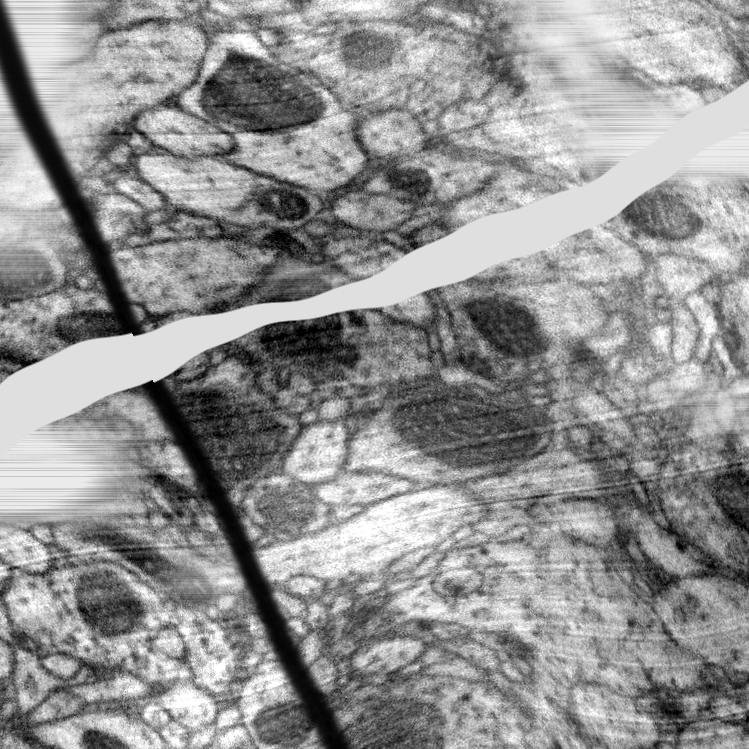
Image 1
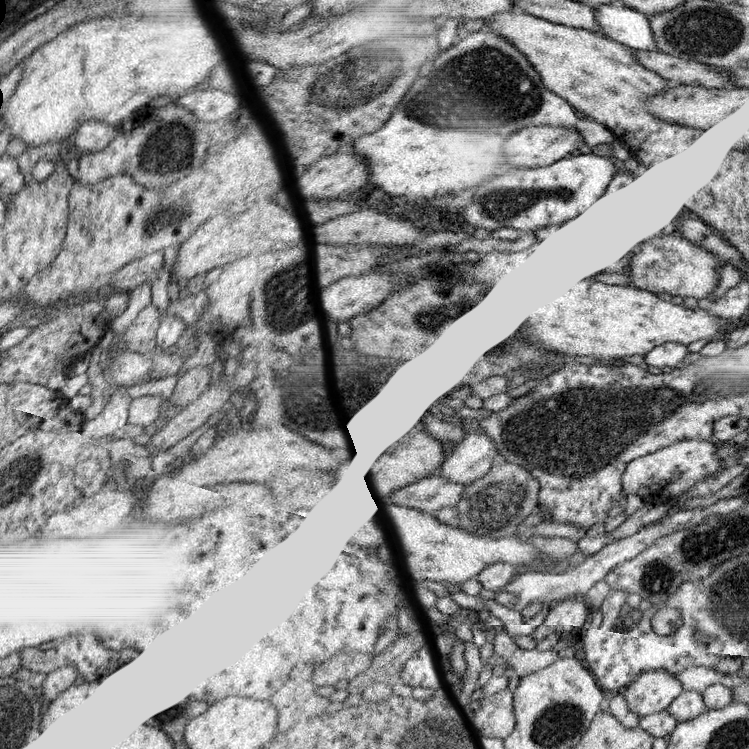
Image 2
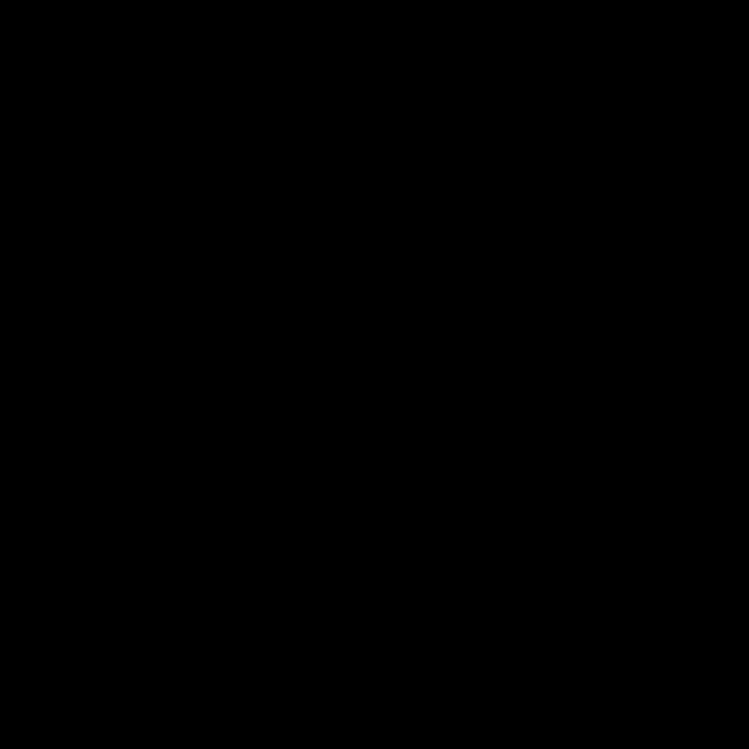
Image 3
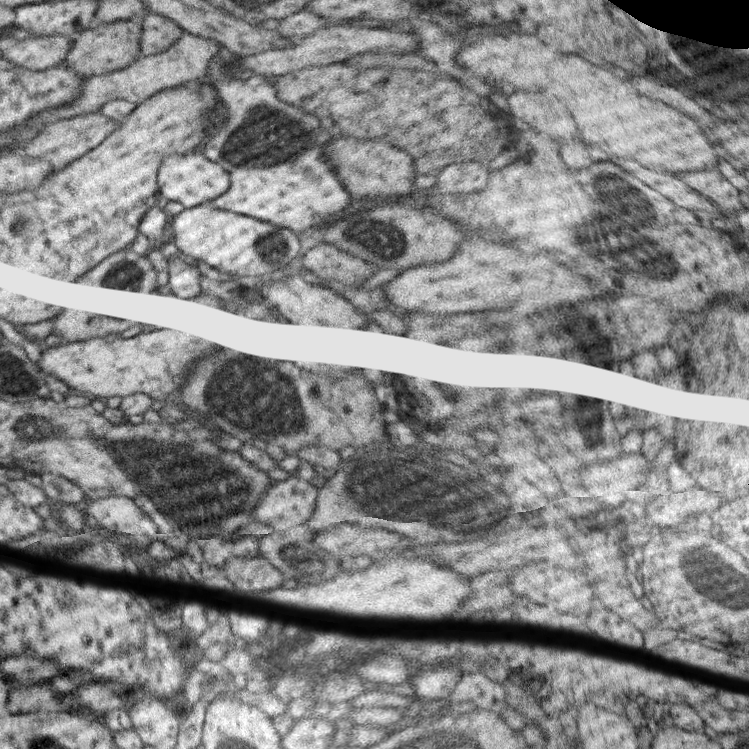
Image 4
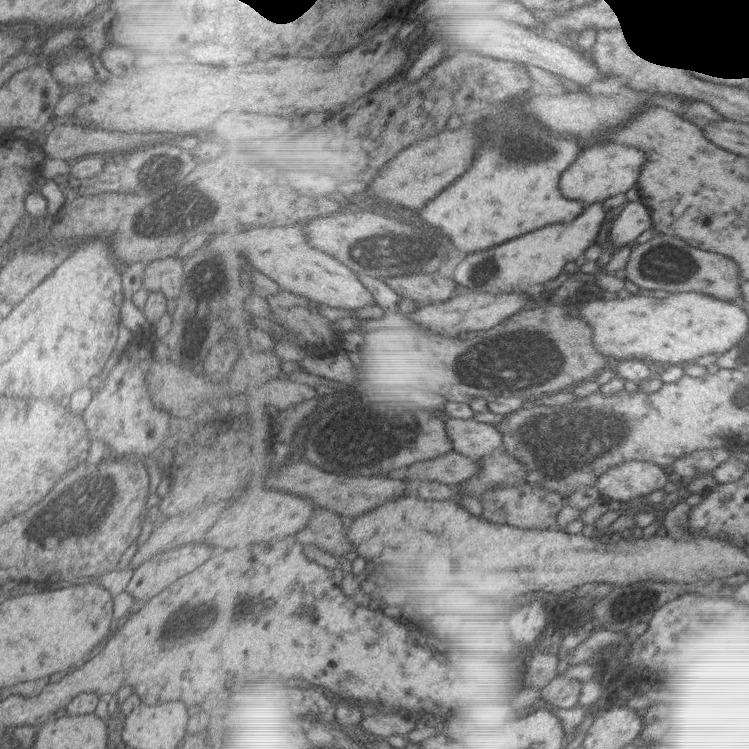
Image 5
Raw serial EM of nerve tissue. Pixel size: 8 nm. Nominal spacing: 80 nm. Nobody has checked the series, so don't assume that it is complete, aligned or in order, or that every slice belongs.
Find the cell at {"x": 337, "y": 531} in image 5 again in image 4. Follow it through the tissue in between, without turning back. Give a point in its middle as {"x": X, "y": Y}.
{"x": 493, "y": 591}

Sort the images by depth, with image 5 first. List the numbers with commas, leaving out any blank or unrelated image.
5, 4, 1, 2

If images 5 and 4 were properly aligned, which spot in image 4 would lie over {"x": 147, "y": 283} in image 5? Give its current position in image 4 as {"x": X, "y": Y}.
{"x": 650, "y": 330}

